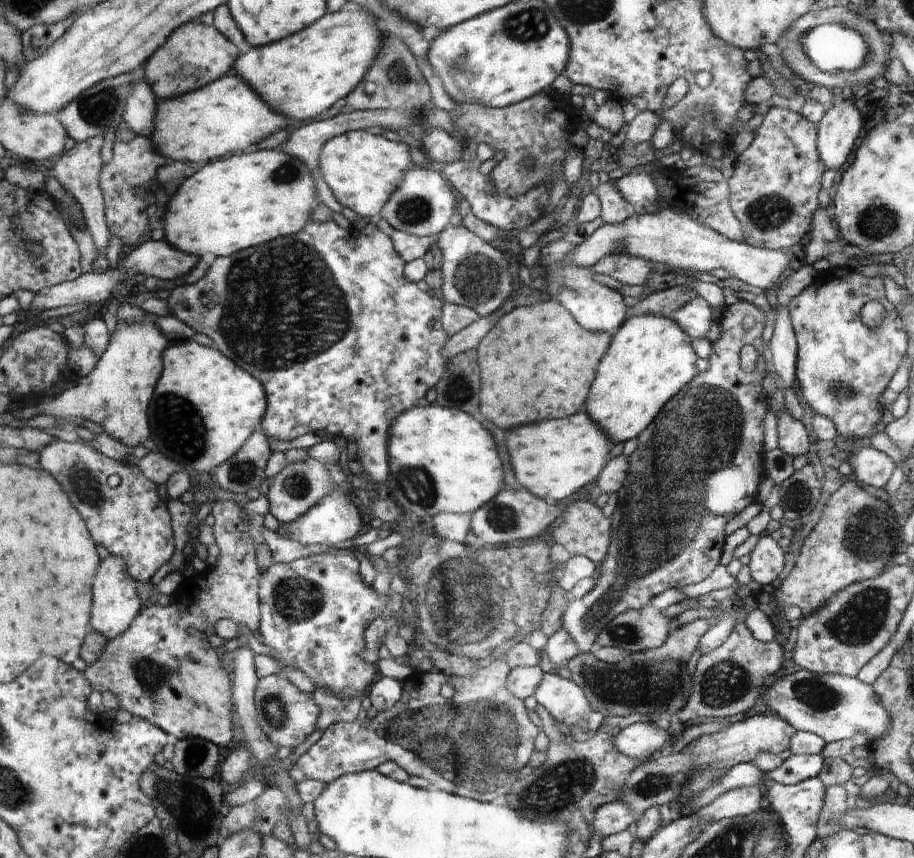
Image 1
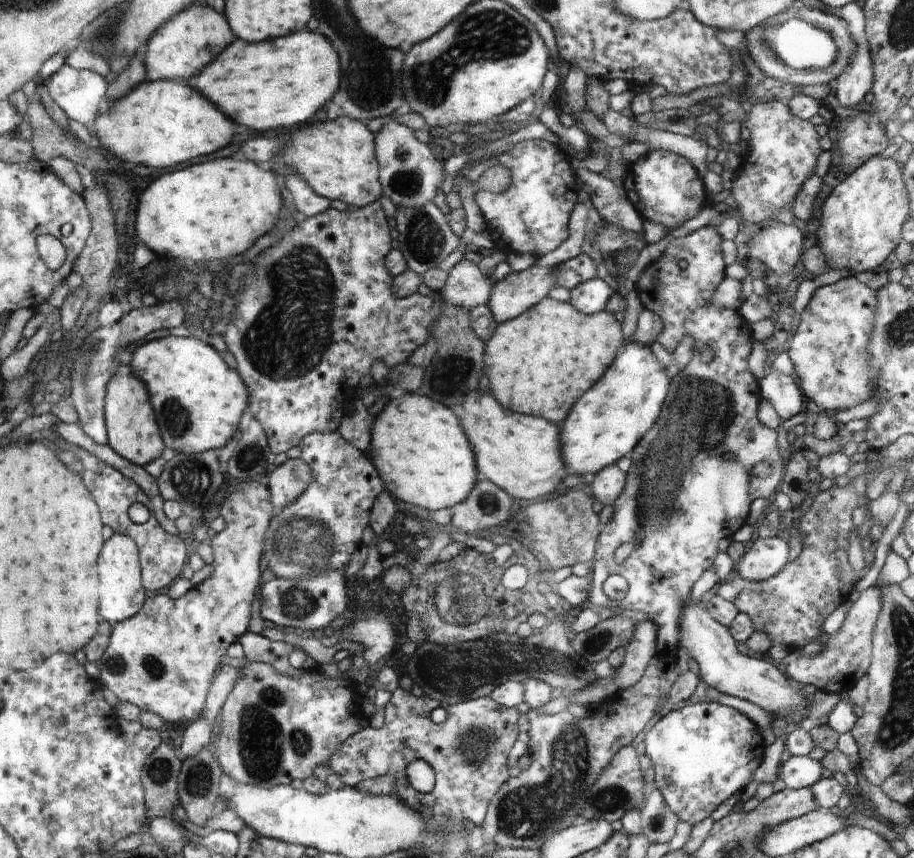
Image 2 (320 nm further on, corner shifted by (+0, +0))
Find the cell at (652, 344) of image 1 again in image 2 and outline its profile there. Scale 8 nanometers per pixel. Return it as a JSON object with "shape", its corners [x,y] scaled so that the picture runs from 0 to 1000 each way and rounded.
{"shape":[[[691,396],[681,408],[681,417],[667,427],[667,436],[628,473],[628,483],[615,492],[616,535],[620,550],[652,554],[663,543],[687,531],[700,516],[702,508],[716,497],[733,450],[728,427],[718,417],[711,403]]]}

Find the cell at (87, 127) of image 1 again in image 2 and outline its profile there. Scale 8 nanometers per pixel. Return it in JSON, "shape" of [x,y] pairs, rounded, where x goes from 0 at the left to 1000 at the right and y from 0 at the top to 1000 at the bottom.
{"shape":[[[72,73],[61,86],[57,86],[47,96],[54,112],[65,126],[68,126],[74,139],[86,142],[95,149],[105,140],[109,118],[115,112],[118,100],[114,90],[95,80],[82,82]]]}

